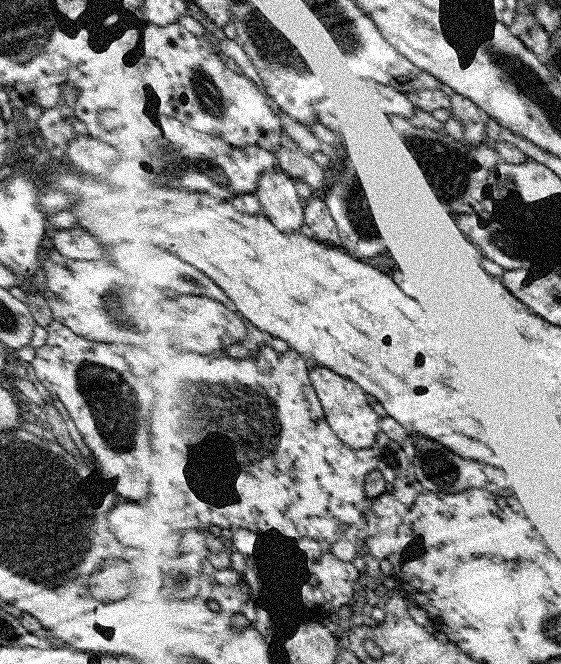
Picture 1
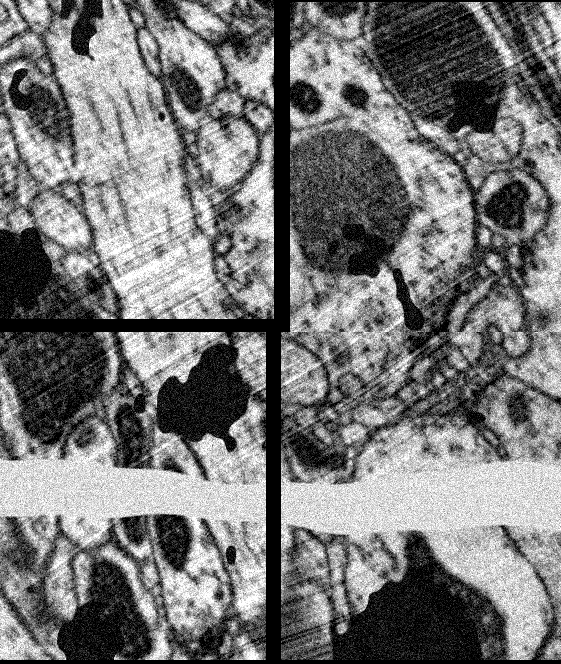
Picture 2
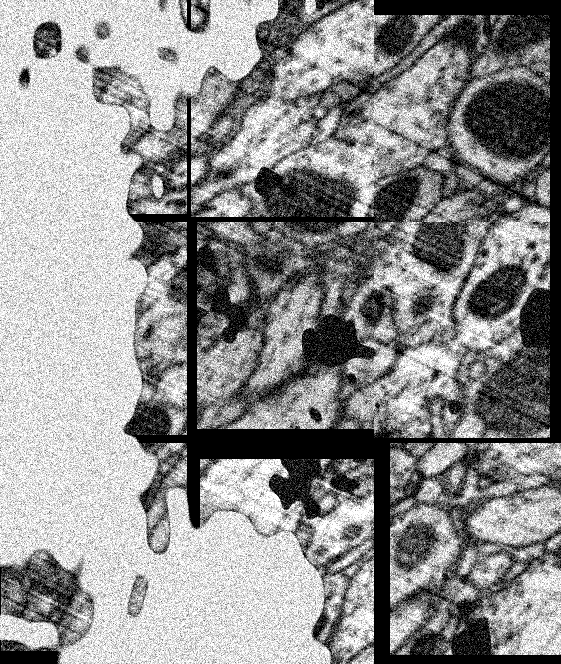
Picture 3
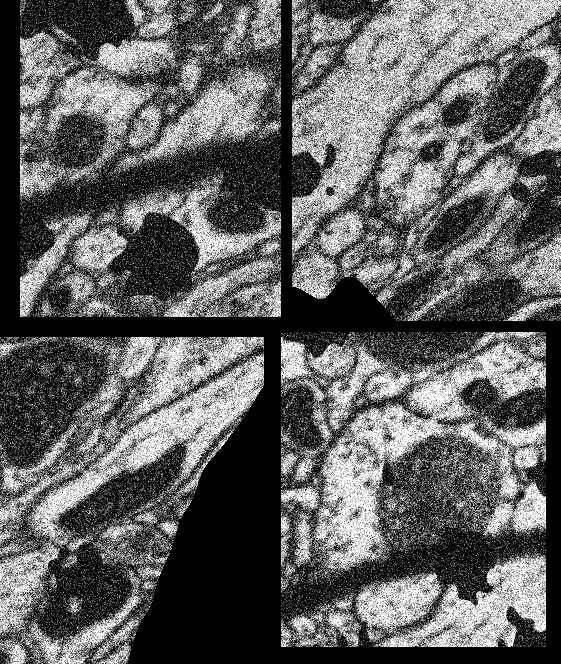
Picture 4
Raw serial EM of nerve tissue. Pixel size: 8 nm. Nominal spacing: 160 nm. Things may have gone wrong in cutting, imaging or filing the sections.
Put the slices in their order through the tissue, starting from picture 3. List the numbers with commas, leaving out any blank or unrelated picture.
3, 1, 4, 2

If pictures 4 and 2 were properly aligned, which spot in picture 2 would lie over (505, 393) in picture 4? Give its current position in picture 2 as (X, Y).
(330, 95)

